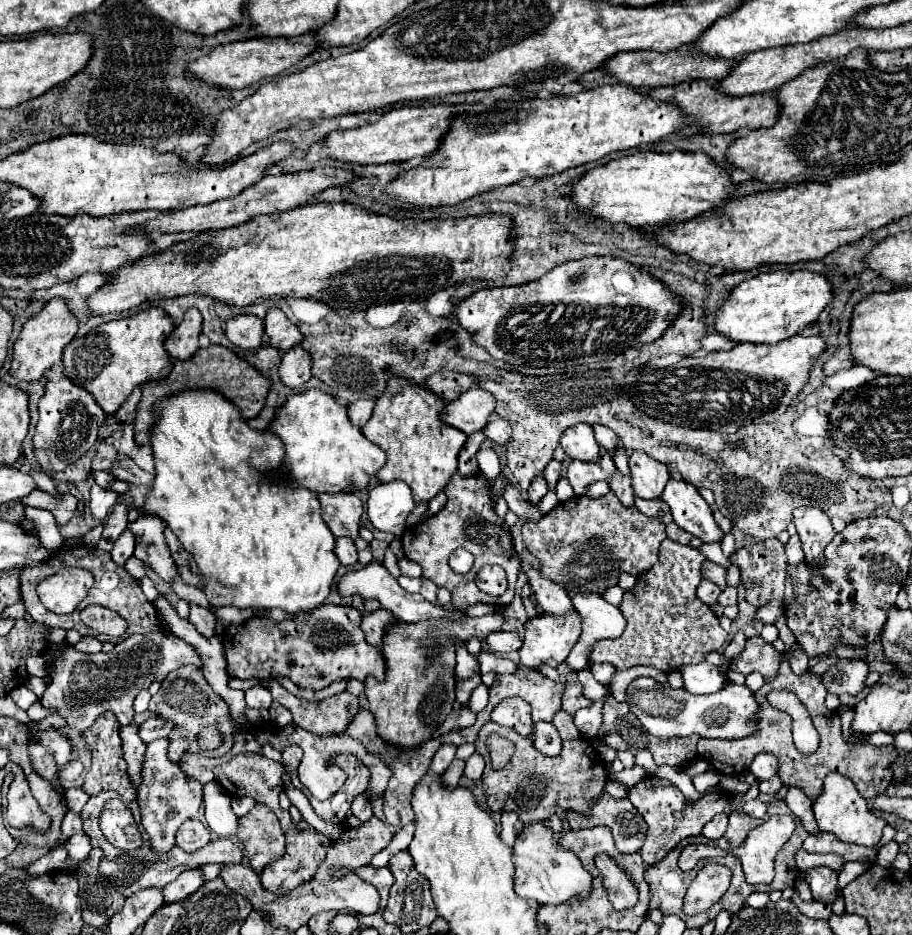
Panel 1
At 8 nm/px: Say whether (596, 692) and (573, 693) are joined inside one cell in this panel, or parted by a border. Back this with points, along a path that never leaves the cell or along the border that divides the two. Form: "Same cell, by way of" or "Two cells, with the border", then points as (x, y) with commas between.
Two cells, with the border (577, 672), (578, 679), (580, 680), (580, 683), (583, 687), (584, 695), (593, 700), (593, 702)

